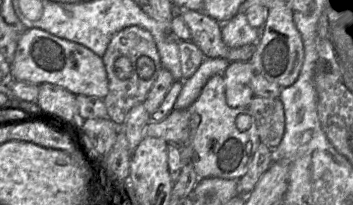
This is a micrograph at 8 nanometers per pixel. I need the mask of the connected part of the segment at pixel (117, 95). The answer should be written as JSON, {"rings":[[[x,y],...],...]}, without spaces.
{"rings":[[[129,26],[112,37],[102,60],[109,82],[109,91],[103,101],[109,118],[122,126],[130,110],[144,102],[157,79],[162,69],[160,55],[149,31],[139,26]]]}

